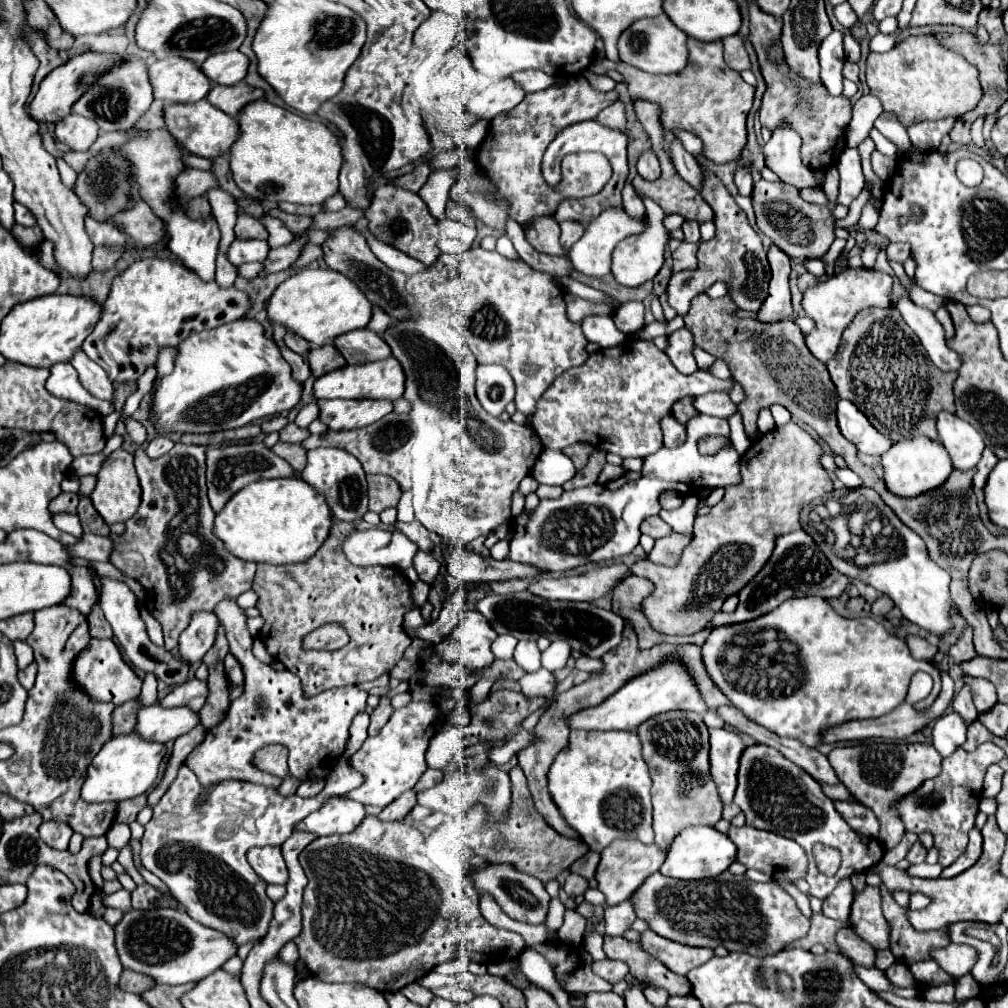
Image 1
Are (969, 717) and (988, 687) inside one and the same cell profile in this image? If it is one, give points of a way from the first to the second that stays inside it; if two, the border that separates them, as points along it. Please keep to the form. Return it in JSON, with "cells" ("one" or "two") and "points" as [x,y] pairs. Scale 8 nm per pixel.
{"cells":"two","points":[[964,685],[968,685],[971,688],[973,701],[979,715]]}

